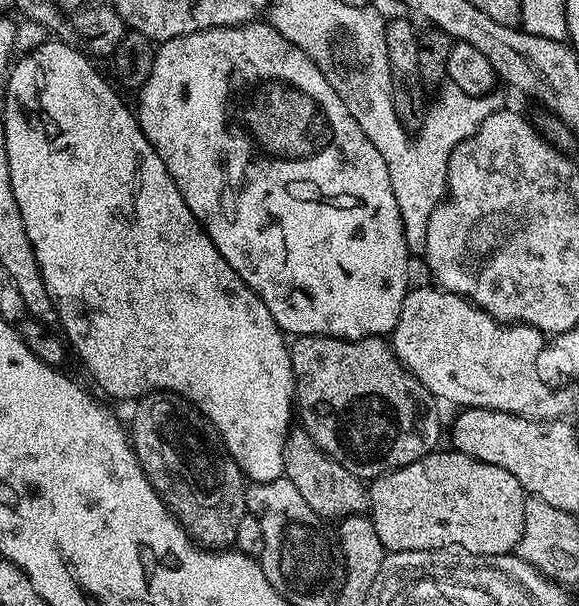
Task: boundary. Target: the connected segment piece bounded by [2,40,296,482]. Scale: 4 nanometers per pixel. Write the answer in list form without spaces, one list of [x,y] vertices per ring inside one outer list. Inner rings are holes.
[[[60,40],[38,45],[29,56],[22,57],[20,61],[17,59],[11,65],[6,77],[8,93],[4,96],[2,138],[8,151],[10,186],[14,190],[14,202],[18,202],[18,210],[22,214],[22,222],[30,238],[34,258],[40,267],[42,282],[46,282],[46,290],[56,307],[59,327],[64,327],[63,335],[71,351],[73,348],[80,355],[80,360],[88,367],[93,382],[106,395],[117,396],[118,399],[129,402],[157,390],[181,396],[199,415],[201,412],[216,427],[217,434],[224,439],[224,444],[228,447],[227,455],[234,458],[234,462],[249,481],[276,480],[284,475],[284,444],[290,435],[288,423],[294,420],[296,379],[292,373],[289,341],[285,333],[280,331],[278,322],[274,322],[274,314],[270,314],[266,302],[262,302],[260,295],[232,269],[226,258],[222,258],[218,246],[214,246],[212,239],[204,233],[204,227],[196,221],[190,206],[186,206],[162,158],[158,158],[154,146],[150,146],[150,142],[142,134],[140,121],[134,115],[133,109],[131,112],[124,105],[123,98],[119,96],[121,93],[100,77],[99,70],[91,64],[93,61],[77,48],[71,48]]]

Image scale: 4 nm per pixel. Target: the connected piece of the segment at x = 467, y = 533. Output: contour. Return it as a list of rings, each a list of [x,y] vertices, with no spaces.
[[[433,450],[405,468],[377,476],[370,484],[370,519],[382,546],[388,552],[435,552],[438,548],[463,550],[479,556],[507,556],[515,553],[524,533],[523,486],[502,466],[475,460],[465,452]]]

